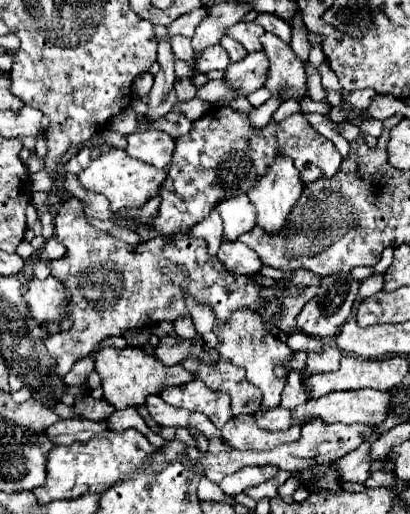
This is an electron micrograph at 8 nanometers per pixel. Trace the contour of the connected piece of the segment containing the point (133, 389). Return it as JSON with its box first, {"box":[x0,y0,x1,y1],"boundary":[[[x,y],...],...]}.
{"box":[95,347,195,409],"boundary":[[[127,347],[123,351],[117,349],[103,349],[97,355],[95,369],[101,375],[103,381],[103,391],[105,391],[105,401],[109,401],[115,409],[127,409],[127,407],[139,407],[145,405],[145,399],[149,395],[159,395],[161,389],[165,387],[177,387],[185,385],[195,379],[195,375],[183,365],[163,365],[157,357],[147,355],[141,347]]]}

